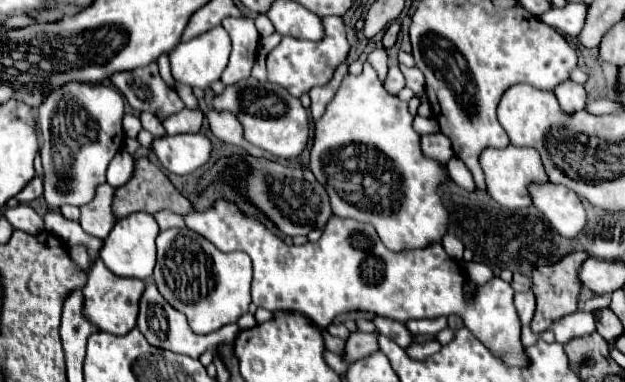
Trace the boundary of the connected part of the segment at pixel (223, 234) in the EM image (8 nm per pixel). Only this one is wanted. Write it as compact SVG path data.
M218 198L204 212L190 212L184 216L184 222L190 230L210 240L218 250L242 250L252 258L252 302L258 308L266 308L270 312L298 310L300 304L300 312L308 314L322 328L326 328L338 314L350 310L368 310L398 322L456 314L462 318L464 326L506 366L528 366L528 356L520 342L522 324L512 304L512 286L494 276L490 282L476 286L474 298L468 300L462 268L438 242L420 250L390 252L372 224L332 216L324 226L320 240L288 246L282 238L268 230L264 222L254 216L246 216L234 202L224 198Z

